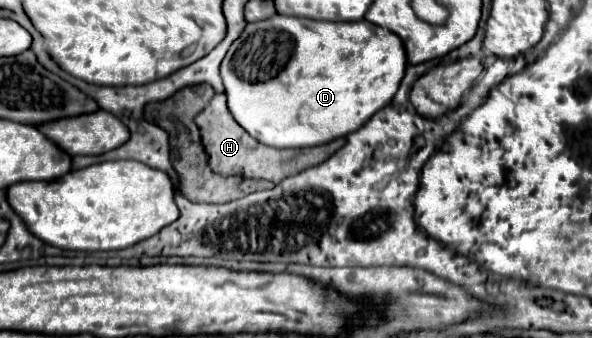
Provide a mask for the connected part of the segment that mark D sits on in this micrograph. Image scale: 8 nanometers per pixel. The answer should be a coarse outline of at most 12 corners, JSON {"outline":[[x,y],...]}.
{"outline":[[272,16],[220,64],[272,148],[356,132],[396,94],[402,40]]}

